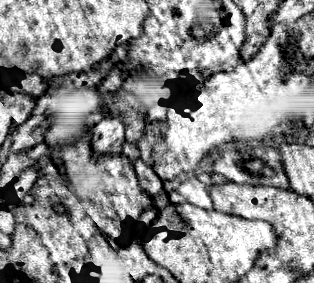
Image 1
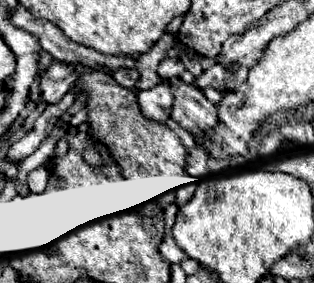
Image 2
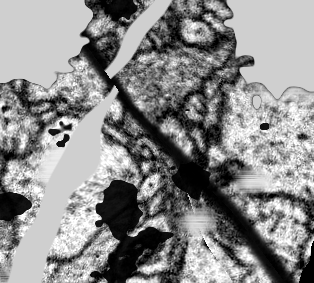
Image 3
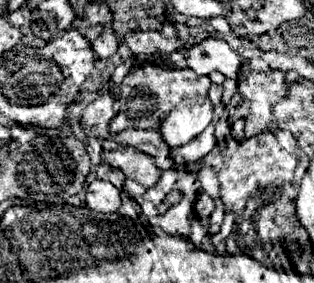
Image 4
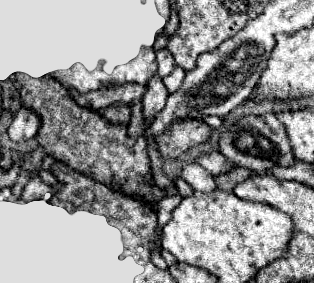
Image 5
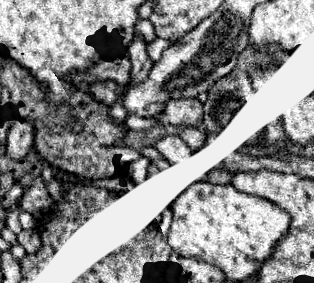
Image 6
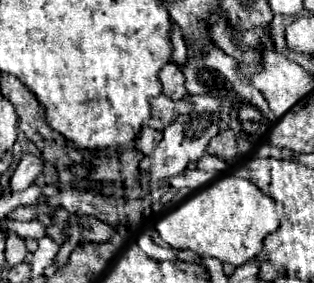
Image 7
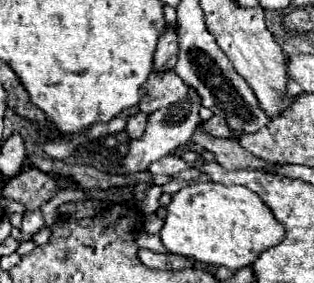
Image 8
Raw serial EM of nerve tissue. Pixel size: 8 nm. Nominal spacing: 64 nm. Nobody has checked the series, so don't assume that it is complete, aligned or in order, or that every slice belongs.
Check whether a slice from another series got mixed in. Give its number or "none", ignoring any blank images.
4

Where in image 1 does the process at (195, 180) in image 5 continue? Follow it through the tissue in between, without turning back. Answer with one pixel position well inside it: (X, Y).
(196, 193)

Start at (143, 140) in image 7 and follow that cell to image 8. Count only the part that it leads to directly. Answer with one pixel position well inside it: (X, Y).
(136, 128)

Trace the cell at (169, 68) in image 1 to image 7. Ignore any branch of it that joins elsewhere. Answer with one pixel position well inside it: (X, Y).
(247, 6)

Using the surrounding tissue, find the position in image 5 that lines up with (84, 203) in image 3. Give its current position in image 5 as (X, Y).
(239, 230)

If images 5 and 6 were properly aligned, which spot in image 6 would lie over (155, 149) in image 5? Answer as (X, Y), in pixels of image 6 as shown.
(137, 124)

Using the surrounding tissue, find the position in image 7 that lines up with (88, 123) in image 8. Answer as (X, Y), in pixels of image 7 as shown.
(107, 145)

